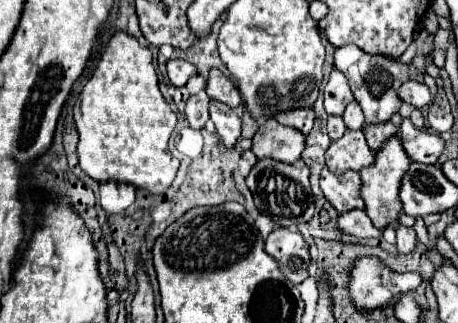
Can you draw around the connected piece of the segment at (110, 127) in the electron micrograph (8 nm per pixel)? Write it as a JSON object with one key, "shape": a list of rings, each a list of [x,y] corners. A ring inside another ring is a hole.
{"shape":[[[117,32],[101,54],[101,60],[91,80],[81,90],[81,98],[75,106],[75,124],[79,132],[77,156],[81,170],[97,182],[125,182],[149,194],[165,194],[173,184],[179,160],[169,152],[169,136],[177,124],[175,112],[169,108],[159,90],[159,80],[151,64],[151,50],[139,46],[137,38],[127,32]]]}

